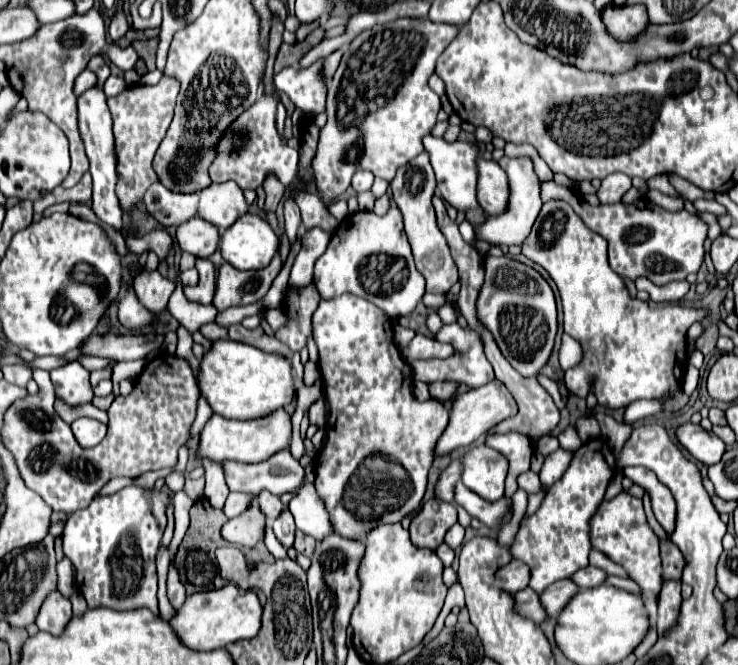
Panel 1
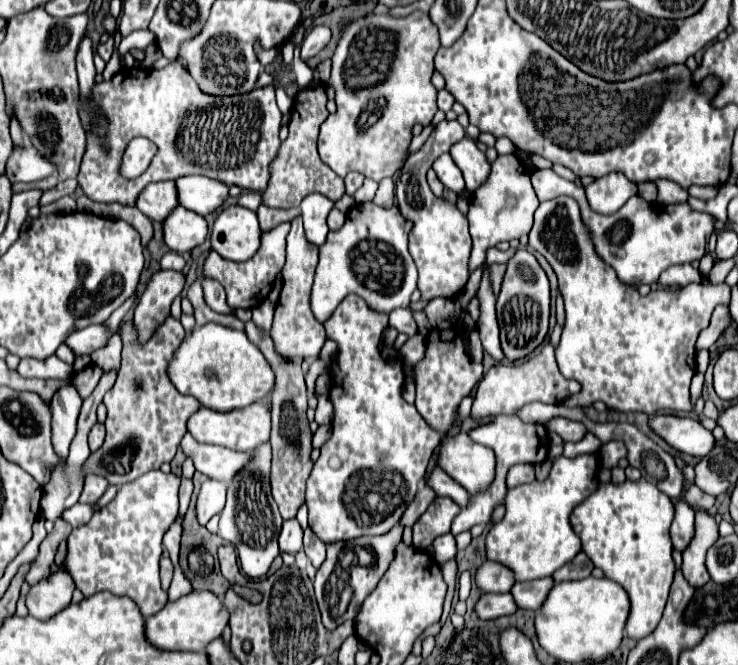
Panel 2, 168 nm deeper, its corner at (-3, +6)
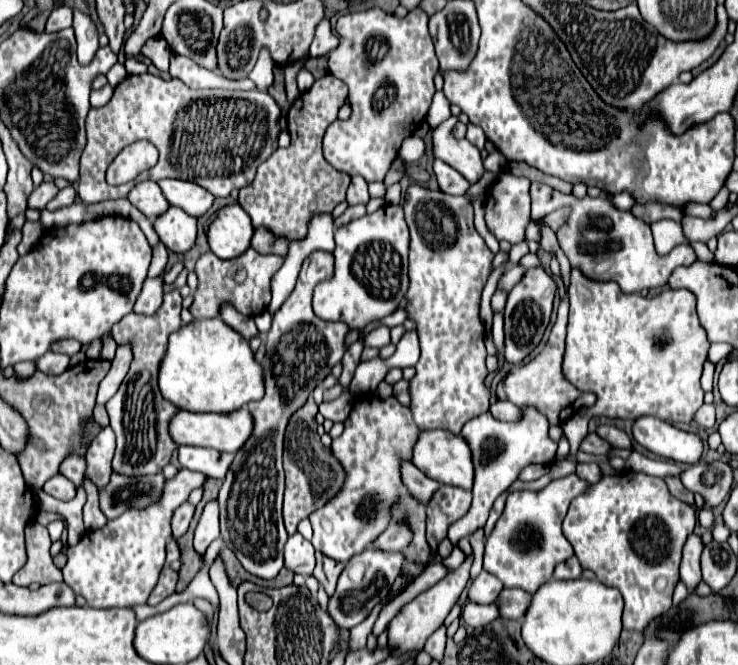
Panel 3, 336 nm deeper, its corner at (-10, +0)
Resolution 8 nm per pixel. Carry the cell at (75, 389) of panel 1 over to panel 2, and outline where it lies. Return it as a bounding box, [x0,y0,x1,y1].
[52,386,82,458]

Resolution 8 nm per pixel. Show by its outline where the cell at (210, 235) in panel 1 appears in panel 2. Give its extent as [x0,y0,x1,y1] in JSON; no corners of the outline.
[162,206,208,254]

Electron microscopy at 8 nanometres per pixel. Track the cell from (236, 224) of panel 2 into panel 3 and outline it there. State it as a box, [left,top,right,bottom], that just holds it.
[209,204,255,260]

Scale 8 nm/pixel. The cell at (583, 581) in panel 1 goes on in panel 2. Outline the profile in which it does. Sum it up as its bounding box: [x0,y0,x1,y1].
[552,552,592,582]

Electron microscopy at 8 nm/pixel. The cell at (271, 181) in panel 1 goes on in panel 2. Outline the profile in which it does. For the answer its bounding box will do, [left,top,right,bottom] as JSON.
[256,206,298,232]

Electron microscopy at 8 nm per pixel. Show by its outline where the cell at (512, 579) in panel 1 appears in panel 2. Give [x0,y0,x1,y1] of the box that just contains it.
[476,562,514,594]

